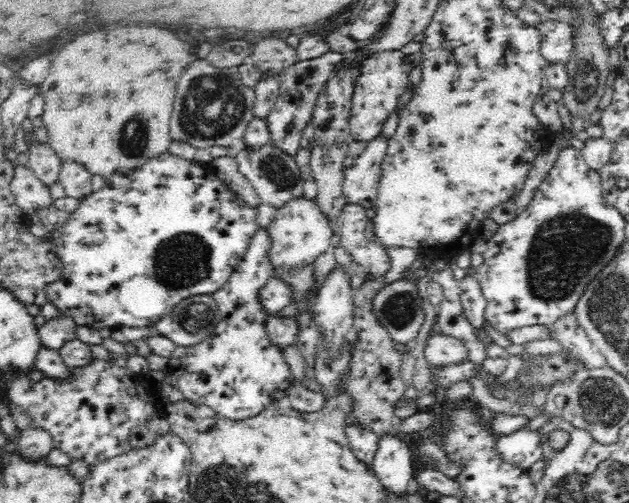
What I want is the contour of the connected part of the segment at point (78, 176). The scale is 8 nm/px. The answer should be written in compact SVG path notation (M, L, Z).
M64 161L60 167L58 182L61 183L66 197L81 201L92 195L91 177L85 166L73 161Z

